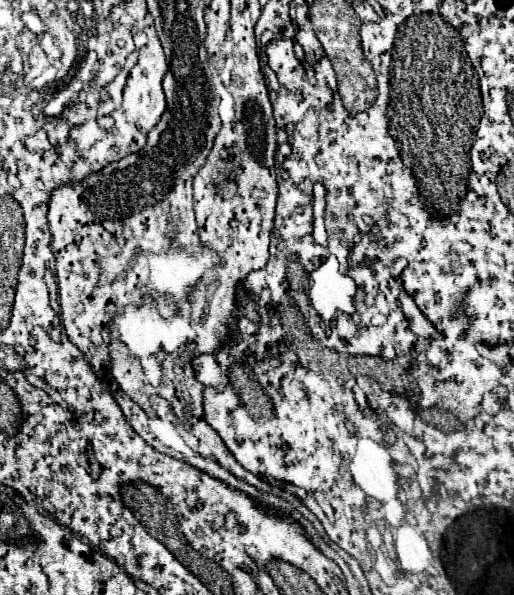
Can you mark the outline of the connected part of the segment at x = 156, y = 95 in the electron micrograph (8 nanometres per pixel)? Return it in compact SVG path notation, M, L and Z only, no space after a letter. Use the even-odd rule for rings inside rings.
M154 27L146 29L146 33L148 45L138 53L138 63L132 67L124 87L124 103L120 109L116 109L116 121L120 121L120 159L130 153L138 153L146 145L148 131L160 121L160 115L166 109L166 97L162 89L162 81L168 71L166 56Z

